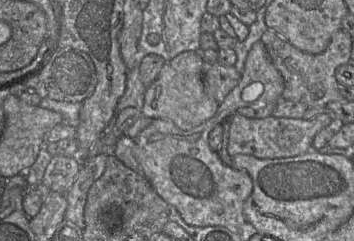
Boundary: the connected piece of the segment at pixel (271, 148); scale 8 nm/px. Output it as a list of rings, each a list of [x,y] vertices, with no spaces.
[[[239,113],[231,116],[228,154],[252,155],[260,159],[286,158],[305,154],[312,148],[314,136],[332,119],[333,114],[321,114],[314,118],[286,118],[273,115],[264,118],[249,118]]]

